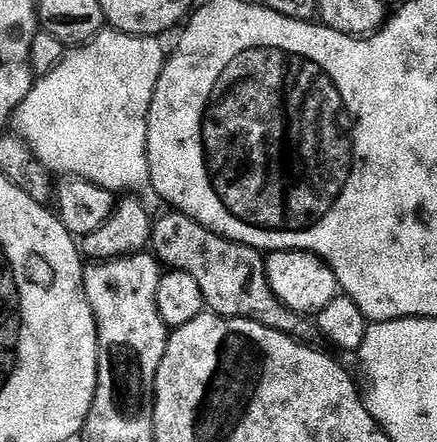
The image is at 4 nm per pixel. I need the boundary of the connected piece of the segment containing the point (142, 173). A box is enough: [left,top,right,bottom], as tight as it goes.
[16,30,167,214]

